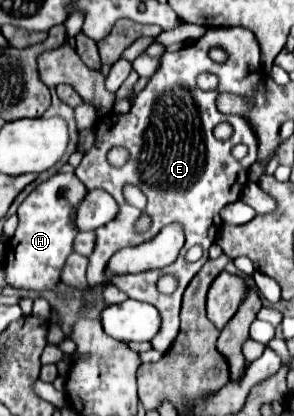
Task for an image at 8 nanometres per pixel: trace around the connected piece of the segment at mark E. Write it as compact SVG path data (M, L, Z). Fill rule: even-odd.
M208 28L206 34L196 40L190 46L184 46L182 50L174 54L162 56L162 66L158 72L150 78L148 86L132 100L132 108L128 114L106 114L96 122L96 146L82 158L80 166L76 168L76 176L86 184L88 190L102 188L108 194L114 196L118 202L118 214L112 222L96 230L96 248L90 256L88 264L88 284L96 286L104 280L104 268L114 252L118 252L124 246L138 246L142 242L152 240L164 226L168 224L182 224L186 234L186 244L180 250L180 256L176 262L172 262L166 268L160 270L146 270L140 274L124 274L116 276L112 282L126 292L134 300L150 302L158 308L162 316L162 328L152 338L152 346L160 352L166 352L174 338L178 336L180 328L180 304L182 294L192 280L192 276L202 268L202 264L208 260L208 248L216 242L216 236L220 232L222 220L220 210L236 202L242 194L242 188L248 182L248 170L258 158L258 136L254 134L252 124L244 116L226 116L218 112L216 108L216 96L222 92L246 96L252 98L256 92L258 82L262 80L262 62L260 62L260 48L256 42L256 36L246 28ZM212 48L222 48L226 52L224 64L214 62L208 52ZM200 72L210 72L220 78L216 92L204 92L196 86L196 76ZM220 122L230 122L234 126L234 134L230 140L220 142L214 138L212 130ZM234 144L246 144L248 156L244 160L232 158L232 146ZM112 146L126 146L130 150L130 160L122 168L112 168L106 162L106 154ZM126 182L132 182L140 186L148 198L148 204L144 212L152 218L152 228L146 234L134 232L134 222L142 214L140 210L134 210L130 204L126 204L122 196L122 186ZM192 246L202 246L204 256L198 262L184 262L184 254ZM162 274L176 274L178 276L178 288L174 294L160 294L156 290L156 280Z

